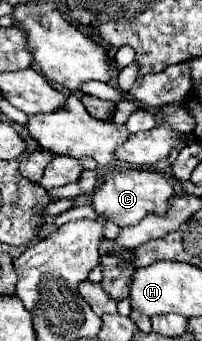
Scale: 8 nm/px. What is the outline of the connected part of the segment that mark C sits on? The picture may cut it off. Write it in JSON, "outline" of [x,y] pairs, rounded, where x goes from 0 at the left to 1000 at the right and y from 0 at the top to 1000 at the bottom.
{"outline":[[[564,493],[545,510],[515,516],[515,540],[465,563],[465,616],[475,628],[525,633],[545,651],[584,657],[594,669],[683,657],[723,628],[812,633],[842,610],[842,581],[861,575],[861,545],[782,504],[733,499],[584,499]]]}

